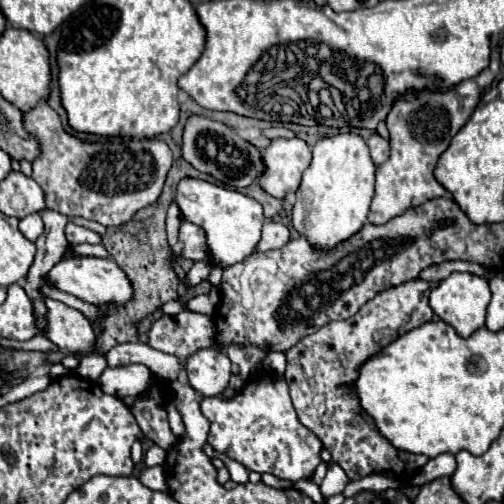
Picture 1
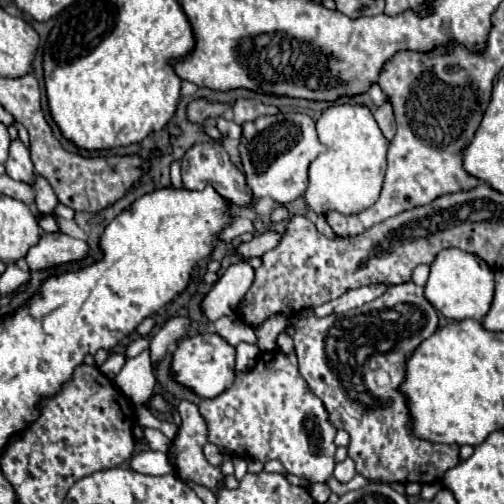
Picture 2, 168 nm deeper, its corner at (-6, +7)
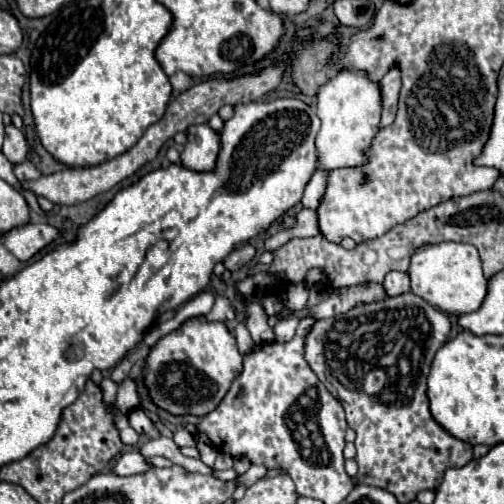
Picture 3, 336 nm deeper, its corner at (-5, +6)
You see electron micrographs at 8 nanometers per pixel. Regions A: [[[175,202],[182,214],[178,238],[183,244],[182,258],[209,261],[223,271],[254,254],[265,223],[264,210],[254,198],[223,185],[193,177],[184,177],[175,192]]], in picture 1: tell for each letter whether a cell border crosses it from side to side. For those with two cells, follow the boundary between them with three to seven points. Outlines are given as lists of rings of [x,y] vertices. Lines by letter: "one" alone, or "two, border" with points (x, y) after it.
A: two, border (184, 221), (197, 225), (203, 231), (205, 246), (209, 252), (209, 260)

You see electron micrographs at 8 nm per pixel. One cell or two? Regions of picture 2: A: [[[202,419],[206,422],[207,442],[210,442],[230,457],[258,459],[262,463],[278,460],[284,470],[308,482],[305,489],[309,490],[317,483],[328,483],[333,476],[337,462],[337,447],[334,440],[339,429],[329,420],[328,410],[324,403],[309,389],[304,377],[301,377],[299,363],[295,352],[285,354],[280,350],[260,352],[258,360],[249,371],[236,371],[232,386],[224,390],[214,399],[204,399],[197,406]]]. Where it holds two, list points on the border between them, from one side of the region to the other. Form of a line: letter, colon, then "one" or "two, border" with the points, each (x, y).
A: one

